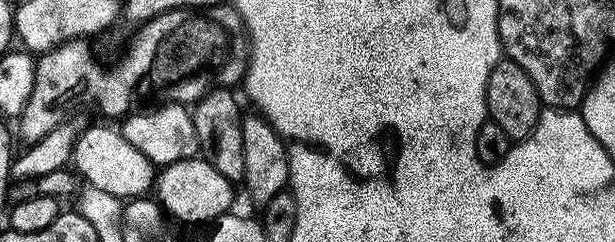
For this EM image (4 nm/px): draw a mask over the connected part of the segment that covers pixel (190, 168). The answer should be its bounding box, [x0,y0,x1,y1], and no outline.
[156,158,236,226]

